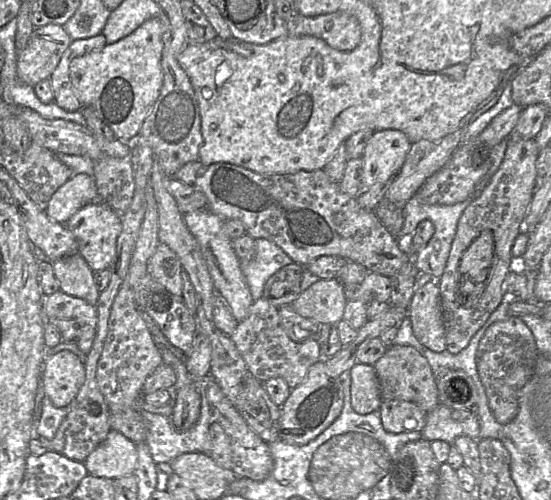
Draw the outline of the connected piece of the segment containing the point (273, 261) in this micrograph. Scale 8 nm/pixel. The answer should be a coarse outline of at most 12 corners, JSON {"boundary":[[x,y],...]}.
{"boundary":[[255,239],[255,255],[240,259],[253,301],[271,275],[293,263],[280,247]]}

